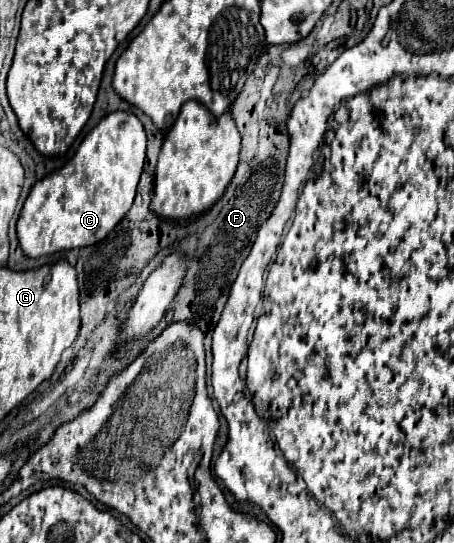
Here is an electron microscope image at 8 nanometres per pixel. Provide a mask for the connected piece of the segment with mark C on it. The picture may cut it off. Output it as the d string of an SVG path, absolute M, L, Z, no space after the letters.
M128 112L106 114L66 166L32 186L16 224L22 252L38 258L100 242L130 210L144 156L146 134L142 122Z

